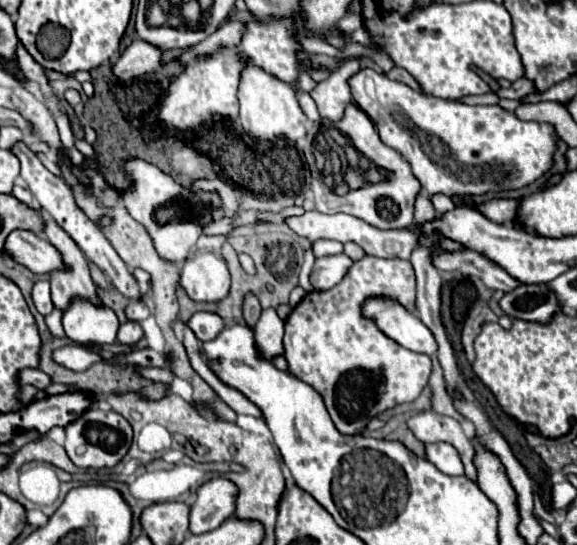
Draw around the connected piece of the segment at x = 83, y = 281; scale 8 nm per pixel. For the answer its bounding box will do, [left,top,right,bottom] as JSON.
[45,219,103,311]

